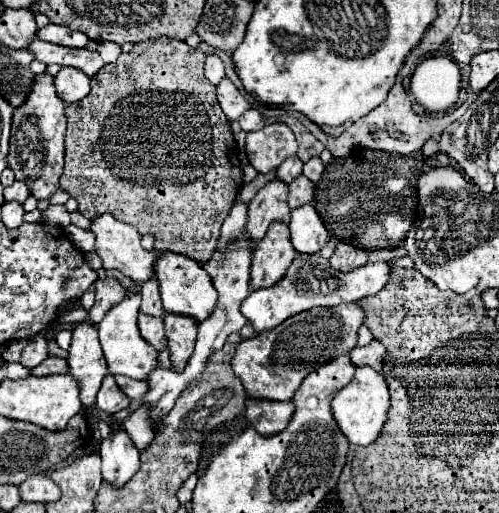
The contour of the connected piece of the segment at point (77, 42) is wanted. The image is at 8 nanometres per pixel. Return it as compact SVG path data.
M47 25L43 31L37 33L37 39L43 39L47 43L55 43L55 45L63 45L63 47L87 47L89 45L89 37L81 31L73 31L69 27L61 27L61 25Z

